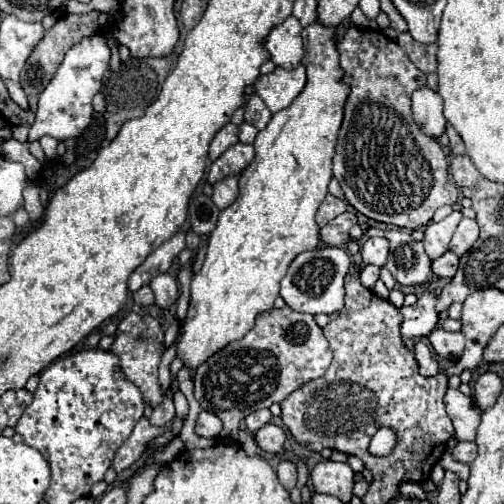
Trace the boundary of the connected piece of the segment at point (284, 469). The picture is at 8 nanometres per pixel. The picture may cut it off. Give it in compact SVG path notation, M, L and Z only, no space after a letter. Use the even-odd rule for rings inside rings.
M281 461L279 467L277 467L277 477L279 477L281 485L283 485L287 491L291 491L291 489L295 487L295 483L297 483L297 467L295 467L295 463L291 463L291 461Z

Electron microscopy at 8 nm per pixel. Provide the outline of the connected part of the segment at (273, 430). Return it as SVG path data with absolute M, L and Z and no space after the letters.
M267 423L265 427L261 427L261 429L255 433L255 441L257 441L257 445L259 445L265 453L277 455L277 453L283 451L285 433L283 433L281 427Z

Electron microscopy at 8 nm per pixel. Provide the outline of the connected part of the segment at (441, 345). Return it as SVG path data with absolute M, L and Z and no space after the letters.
M435 329L429 335L429 341L441 359L459 359L465 347L463 333L449 333L445 329Z

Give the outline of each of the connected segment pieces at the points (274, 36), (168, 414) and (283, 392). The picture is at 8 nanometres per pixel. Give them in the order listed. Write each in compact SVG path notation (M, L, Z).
M289 17L269 33L265 47L269 49L271 61L277 67L283 67L283 69L299 67L303 51L305 51L301 29L303 27L299 25L299 21L295 17Z
M165 397L165 401L153 409L153 415L149 417L149 421L155 425L155 427L161 427L165 423L169 423L171 419L175 417L175 407L173 407L173 401L169 397Z
M291 307L283 309L269 309L257 315L255 327L239 341L233 341L213 353L207 361L203 361L193 375L195 383L195 399L201 405L201 409L215 413L223 421L223 429L219 433L219 441L239 441L239 423L245 419L251 411L271 407L273 403L281 403L289 393L299 389L303 383L321 377L327 367L331 365L331 349L329 343L321 331L321 327L315 323L313 315L293 311Z

